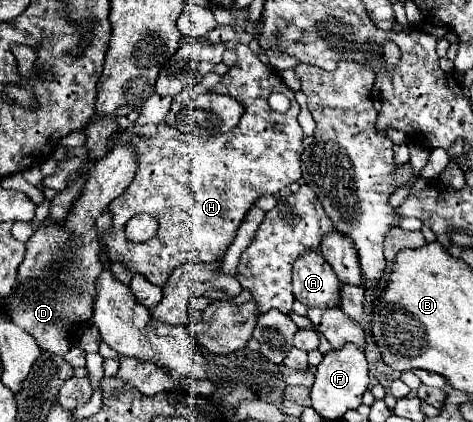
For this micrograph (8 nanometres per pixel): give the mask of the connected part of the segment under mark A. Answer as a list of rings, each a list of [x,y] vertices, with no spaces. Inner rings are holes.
[[[307,251],[293,265],[293,295],[305,307],[339,307],[341,283],[319,251]]]

